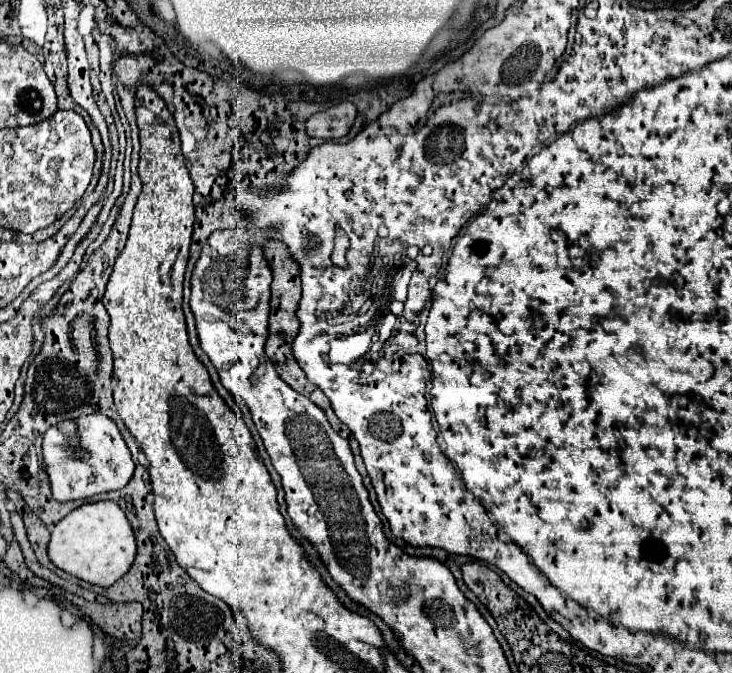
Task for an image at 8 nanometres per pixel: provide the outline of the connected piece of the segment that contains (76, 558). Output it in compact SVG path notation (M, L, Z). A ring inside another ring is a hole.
M114 501L86 503L70 511L52 527L48 557L58 569L80 581L110 587L132 567L136 557L136 539L124 511Z

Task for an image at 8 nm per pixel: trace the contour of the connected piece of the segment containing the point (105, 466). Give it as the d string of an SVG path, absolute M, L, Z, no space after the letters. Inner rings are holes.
M94 413L74 419L80 449L72 449L68 445L68 437L54 427L50 427L44 435L44 461L48 467L48 475L52 481L52 495L58 501L72 501L72 499L86 499L100 493L108 493L114 489L122 489L128 485L134 473L134 461L130 449L126 447L116 423L106 415Z

